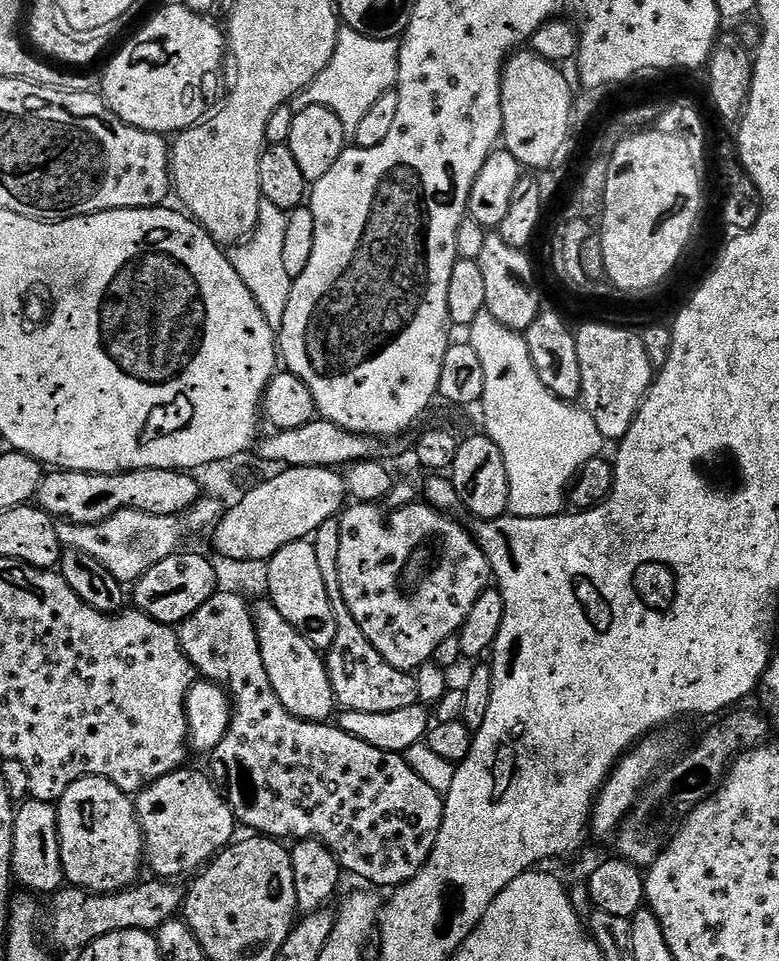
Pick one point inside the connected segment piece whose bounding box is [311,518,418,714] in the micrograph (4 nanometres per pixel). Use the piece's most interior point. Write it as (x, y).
(362, 680)

